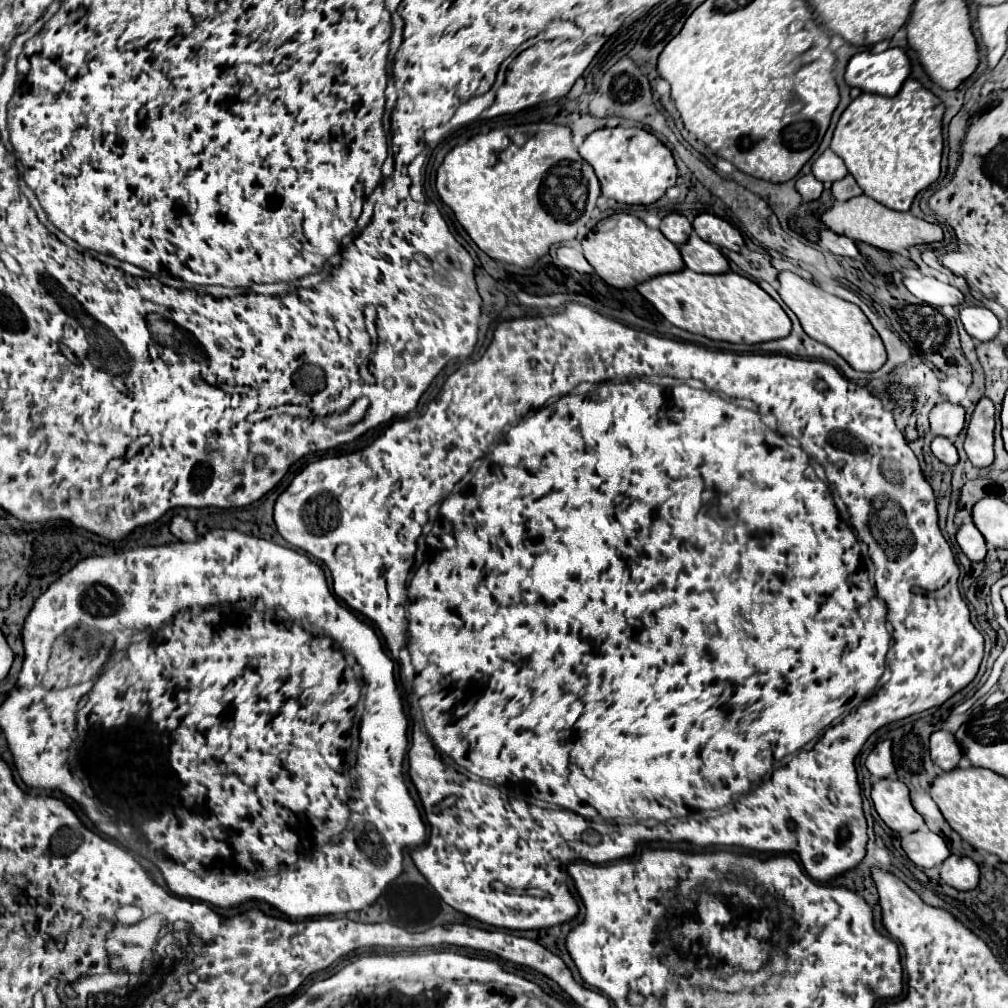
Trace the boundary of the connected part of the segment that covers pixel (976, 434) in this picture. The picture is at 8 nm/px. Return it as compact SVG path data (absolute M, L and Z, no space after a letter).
M981 398L967 430L965 452L973 466L985 468L993 462L993 430L995 430L995 406L989 398Z

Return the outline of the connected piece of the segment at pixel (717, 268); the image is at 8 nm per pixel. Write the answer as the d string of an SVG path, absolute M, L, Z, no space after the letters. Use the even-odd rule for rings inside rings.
M697 234L689 238L683 246L679 246L683 262L693 272L701 274L725 274L729 272L729 260L721 254L721 250L705 240L701 240Z

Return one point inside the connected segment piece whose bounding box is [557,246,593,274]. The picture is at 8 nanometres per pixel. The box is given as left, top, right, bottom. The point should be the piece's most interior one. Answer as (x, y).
(572, 258)

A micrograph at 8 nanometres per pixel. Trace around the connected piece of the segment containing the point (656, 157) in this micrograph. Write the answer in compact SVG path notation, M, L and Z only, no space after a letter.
M617 126L617 128L595 130L579 146L579 154L583 160L587 160L593 166L593 170L599 178L599 184L601 184L601 194L605 198L613 198L623 204L653 204L655 200L659 200L665 194L667 188L675 186L675 180L677 180L677 166L675 166L671 150L657 136L649 134L643 128Z

